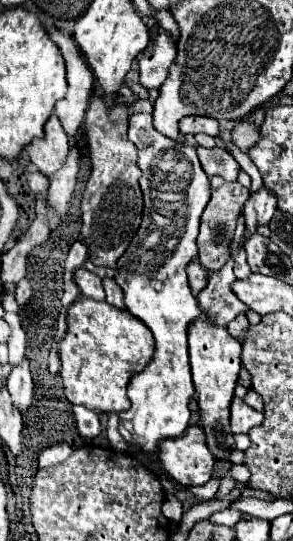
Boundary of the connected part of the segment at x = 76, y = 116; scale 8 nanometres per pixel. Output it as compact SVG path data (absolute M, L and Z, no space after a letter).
M51 30L49 34L65 58L67 82L69 82L69 92L65 100L55 104L55 114L61 120L63 130L75 140L81 132L89 98L93 94L93 72L89 64L83 60L81 50L71 36L63 34L61 30Z

